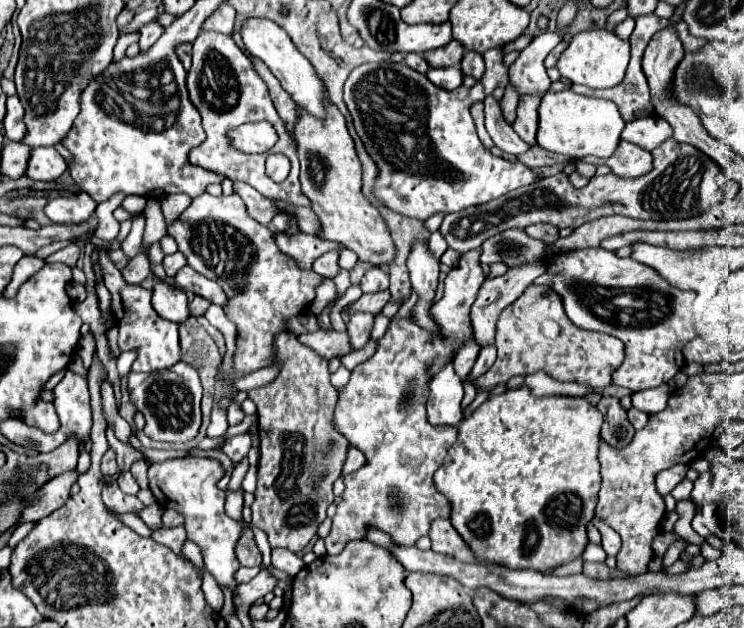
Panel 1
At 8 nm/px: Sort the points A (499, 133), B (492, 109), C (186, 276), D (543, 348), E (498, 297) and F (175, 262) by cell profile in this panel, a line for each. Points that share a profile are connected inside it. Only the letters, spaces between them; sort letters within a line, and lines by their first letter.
A B
C
D
E
F

